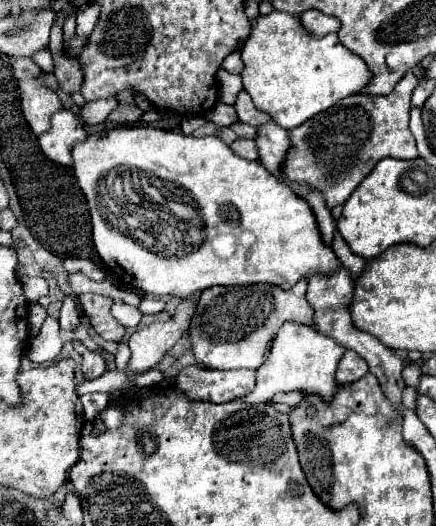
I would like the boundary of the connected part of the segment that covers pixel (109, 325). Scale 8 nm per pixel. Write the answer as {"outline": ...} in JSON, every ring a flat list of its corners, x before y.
{"outline":[[79,294,77,296,85,316,89,318,93,330,113,342,121,342,125,336,125,326,121,326,113,316,111,316,111,304,113,300,101,294]]}

